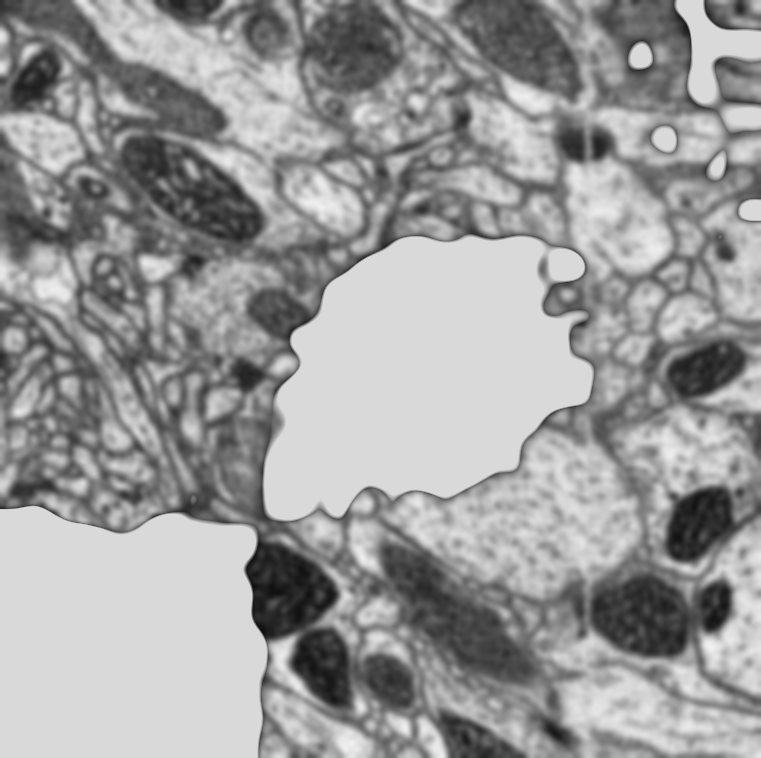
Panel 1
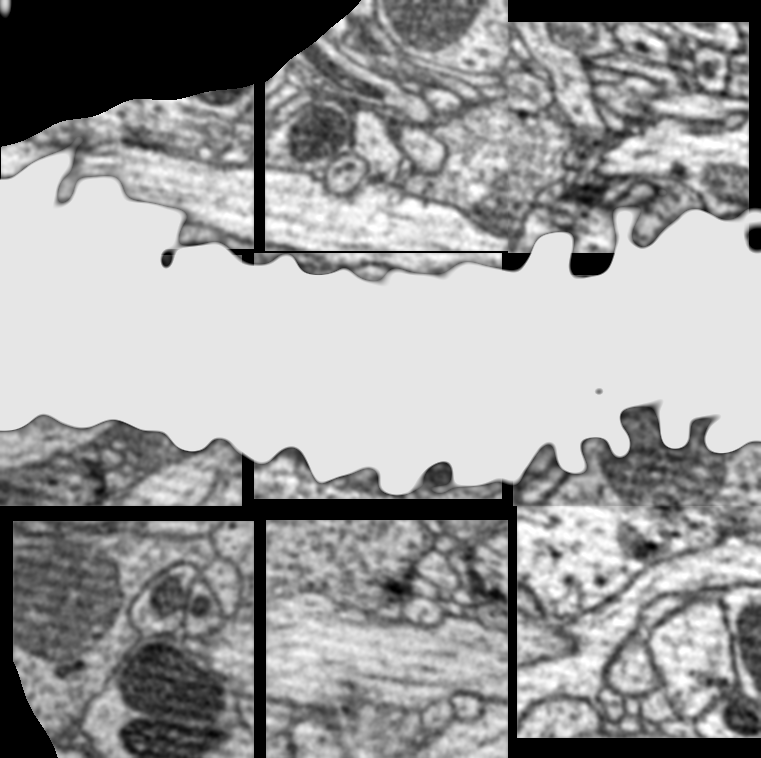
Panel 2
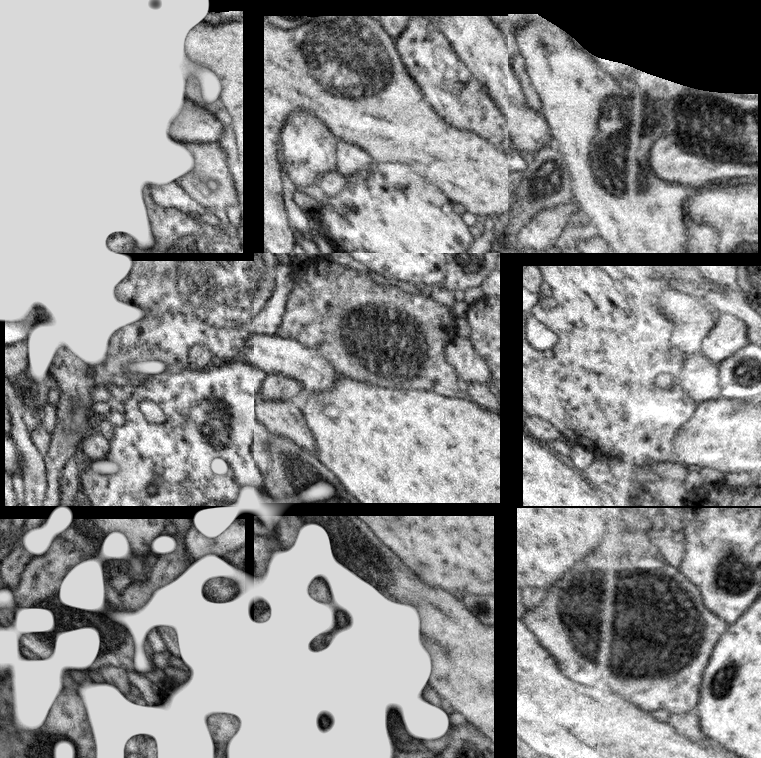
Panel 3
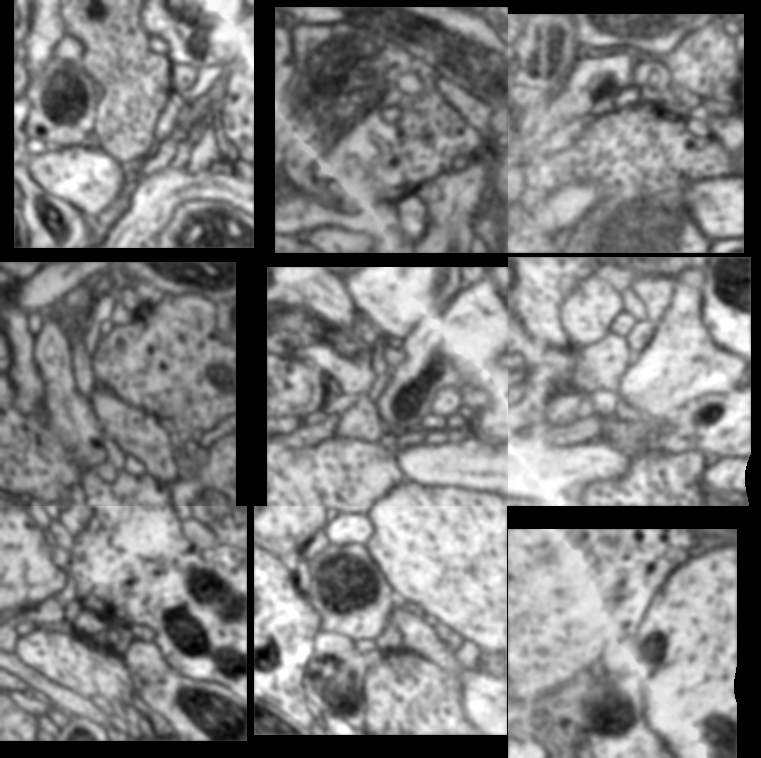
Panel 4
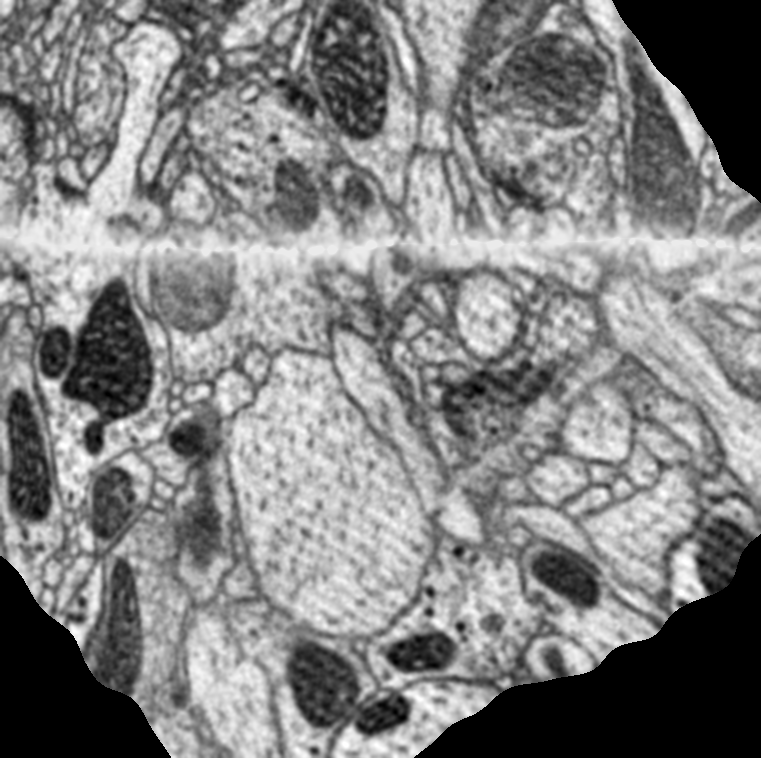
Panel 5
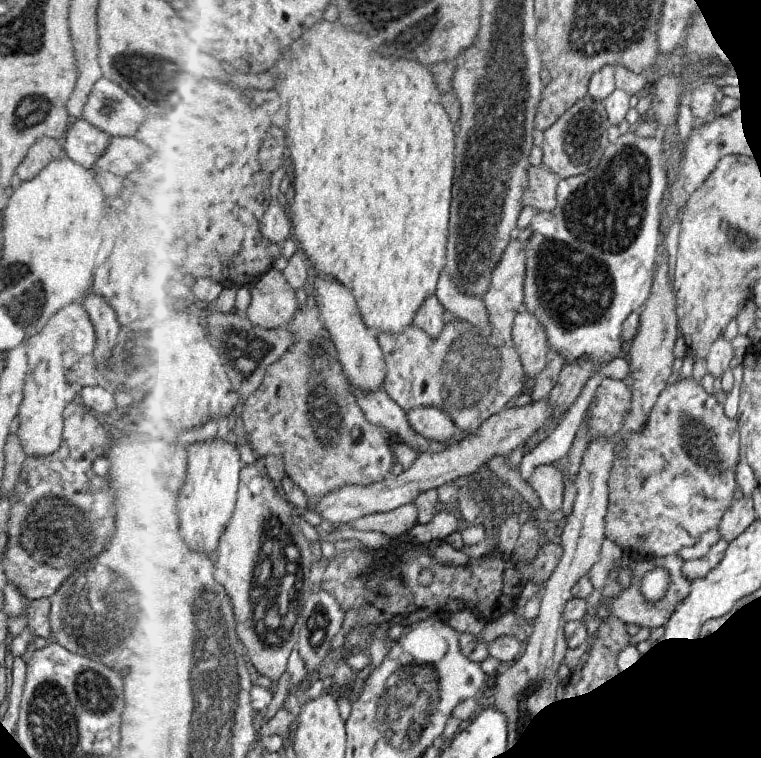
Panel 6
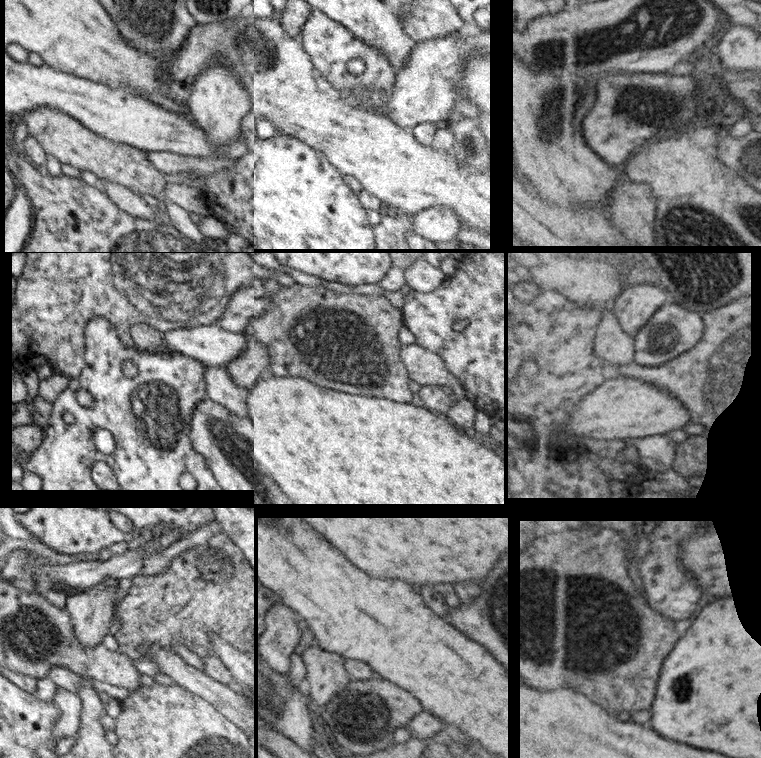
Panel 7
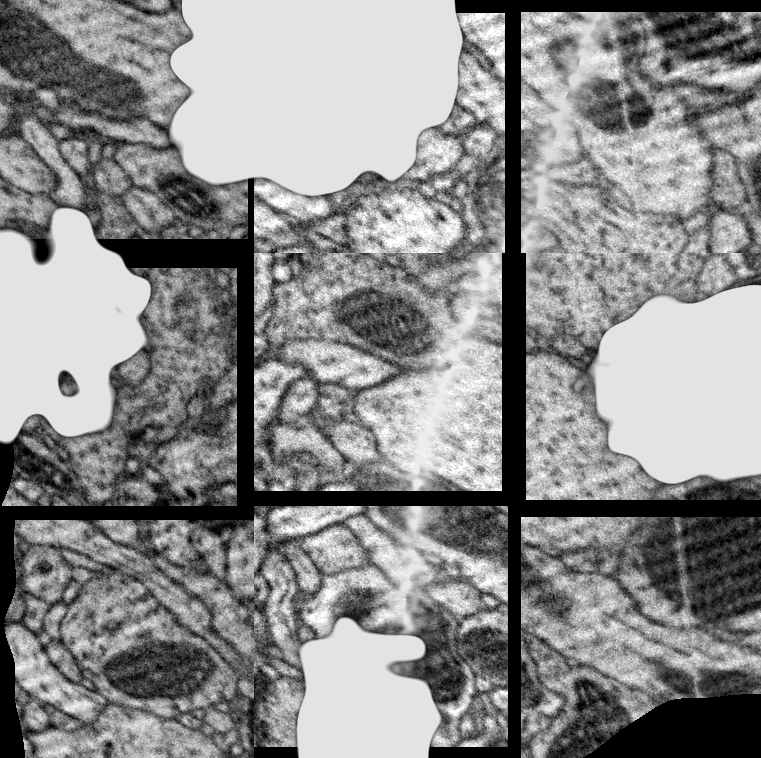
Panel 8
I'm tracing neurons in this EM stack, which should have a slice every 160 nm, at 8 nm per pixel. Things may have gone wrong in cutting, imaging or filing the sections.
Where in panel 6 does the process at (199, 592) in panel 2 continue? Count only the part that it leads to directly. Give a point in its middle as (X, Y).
(84, 141)

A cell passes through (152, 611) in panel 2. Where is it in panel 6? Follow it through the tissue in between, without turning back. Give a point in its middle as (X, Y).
(111, 108)

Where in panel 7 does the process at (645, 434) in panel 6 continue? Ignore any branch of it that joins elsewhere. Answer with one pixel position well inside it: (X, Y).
(21, 631)

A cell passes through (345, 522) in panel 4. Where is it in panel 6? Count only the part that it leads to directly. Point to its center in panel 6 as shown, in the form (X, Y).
(466, 308)

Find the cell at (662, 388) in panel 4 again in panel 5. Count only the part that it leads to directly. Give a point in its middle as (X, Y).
(633, 539)

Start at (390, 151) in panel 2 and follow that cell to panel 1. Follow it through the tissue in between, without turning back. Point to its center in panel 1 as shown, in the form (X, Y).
(381, 610)

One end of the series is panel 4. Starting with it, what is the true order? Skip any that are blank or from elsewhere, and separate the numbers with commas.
4, 5, 1, 6, 8, 3, 7, 2

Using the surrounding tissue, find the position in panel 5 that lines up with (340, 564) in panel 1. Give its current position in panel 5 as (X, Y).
(170, 402)

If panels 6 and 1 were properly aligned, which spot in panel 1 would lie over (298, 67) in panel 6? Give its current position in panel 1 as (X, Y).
(606, 480)

